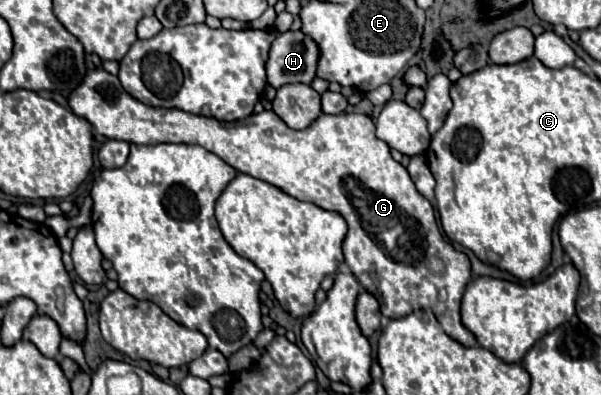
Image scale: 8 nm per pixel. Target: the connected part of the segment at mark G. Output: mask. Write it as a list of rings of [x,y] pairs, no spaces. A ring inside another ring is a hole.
[[[101,66],[95,70],[89,70],[83,78],[83,82],[69,94],[69,108],[81,116],[87,118],[93,128],[115,140],[135,142],[135,144],[159,144],[159,142],[181,142],[181,144],[197,144],[205,150],[217,154],[221,160],[225,160],[229,166],[233,166],[237,172],[249,174],[253,178],[265,180],[289,196],[305,202],[313,202],[325,210],[339,212],[349,230],[343,238],[343,256],[349,270],[355,274],[355,278],[363,284],[363,288],[379,300],[381,314],[385,318],[401,318],[407,316],[411,310],[427,308],[431,310],[441,328],[461,342],[463,346],[477,346],[475,336],[463,326],[459,304],[463,290],[471,278],[471,262],[465,252],[457,252],[439,232],[435,210],[423,194],[417,192],[409,172],[391,158],[389,146],[375,136],[375,124],[371,116],[367,114],[321,114],[311,126],[305,130],[291,130],[273,110],[263,110],[255,114],[253,124],[237,124],[237,122],[221,122],[215,118],[189,114],[183,110],[167,110],[167,108],[153,108],[131,94],[123,90],[117,76],[105,72]],[[439,258],[445,264],[445,272],[431,274],[427,260]]]

